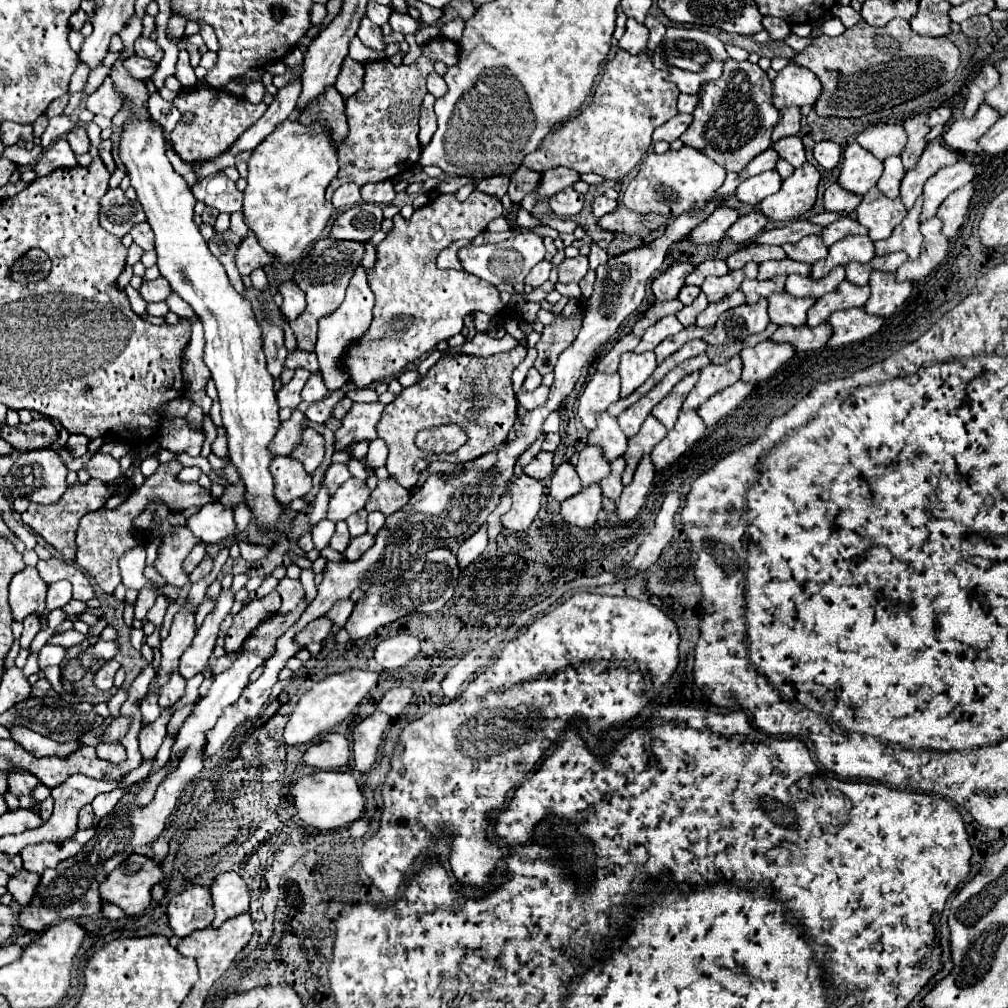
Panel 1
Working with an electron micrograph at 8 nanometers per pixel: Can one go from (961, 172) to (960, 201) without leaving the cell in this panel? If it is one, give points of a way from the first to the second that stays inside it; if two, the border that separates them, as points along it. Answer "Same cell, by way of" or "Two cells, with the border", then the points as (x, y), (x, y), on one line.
Two cells, with the border (937, 216), (938, 209), (946, 197), (951, 196), (953, 192), (956, 192), (956, 189), (961, 189), (964, 185), (972, 182)

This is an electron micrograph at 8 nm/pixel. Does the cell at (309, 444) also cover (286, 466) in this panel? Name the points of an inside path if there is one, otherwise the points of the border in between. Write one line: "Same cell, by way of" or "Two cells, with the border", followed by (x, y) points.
Two cells, with the border (290, 456), (300, 461), (300, 463), (304, 466), (306, 473), (311, 474)

